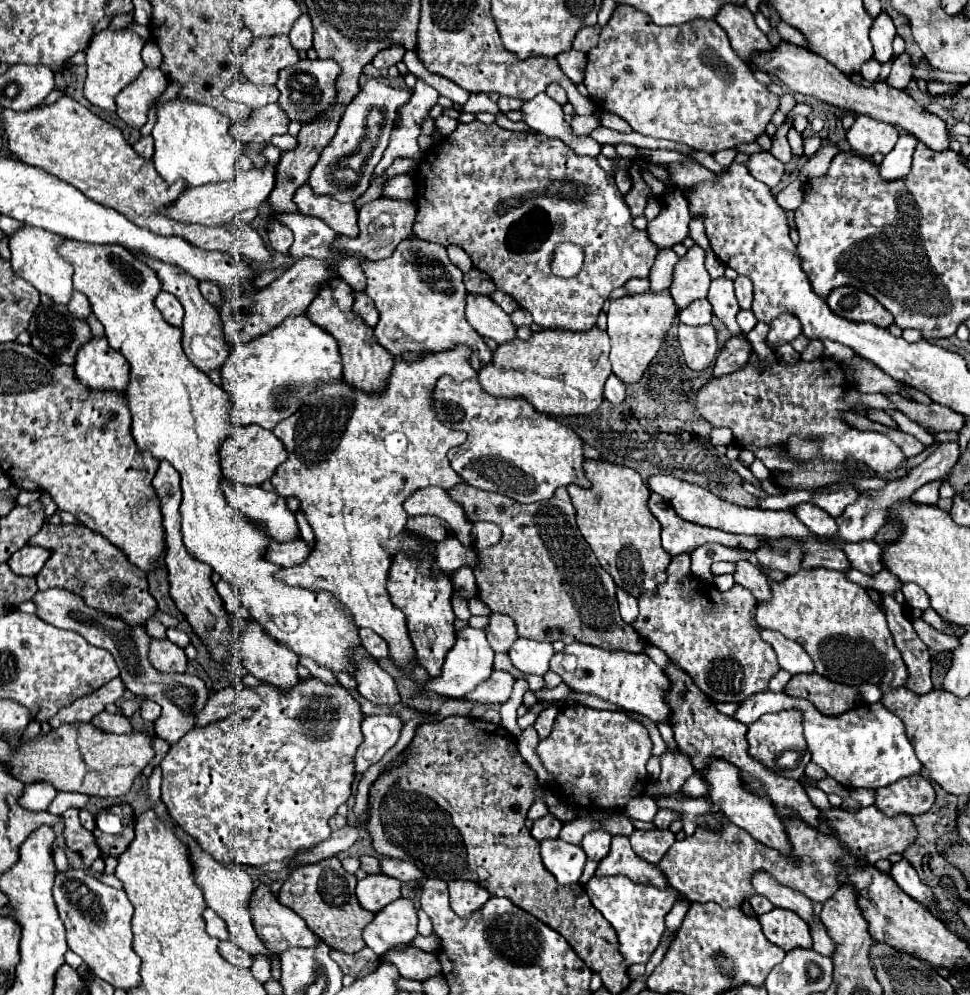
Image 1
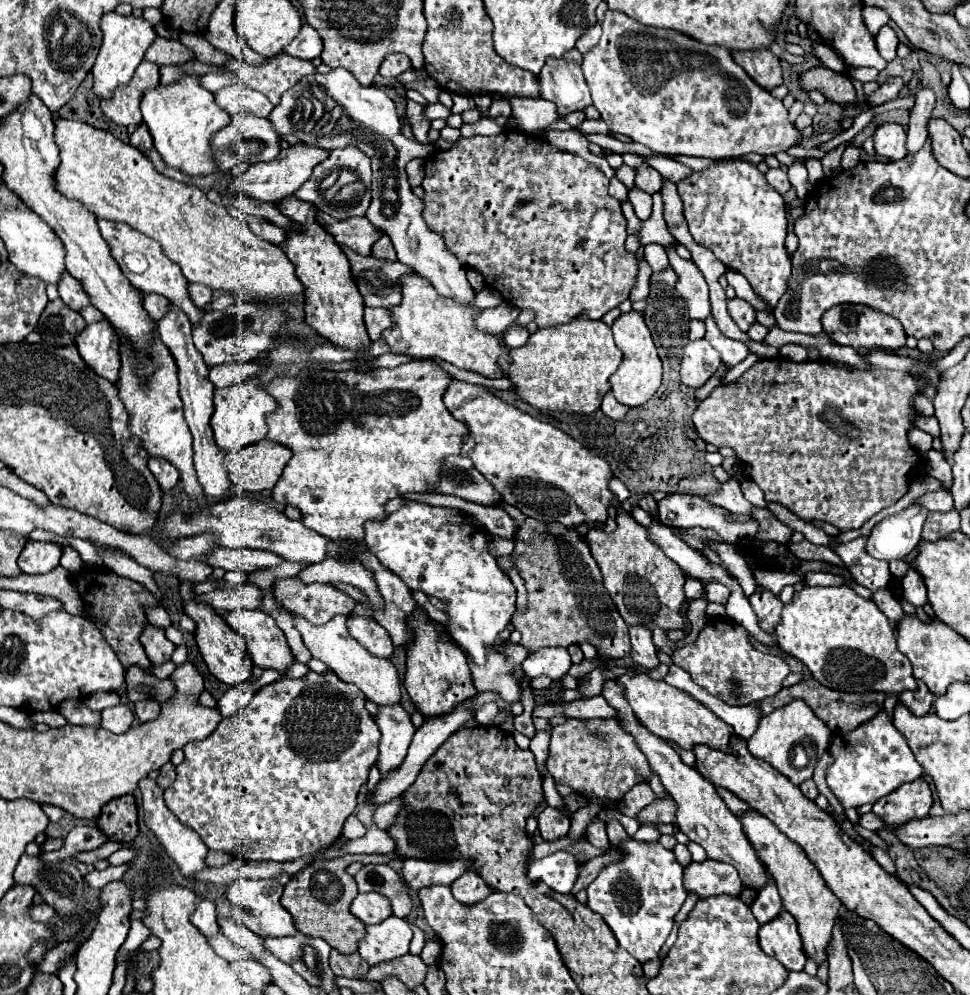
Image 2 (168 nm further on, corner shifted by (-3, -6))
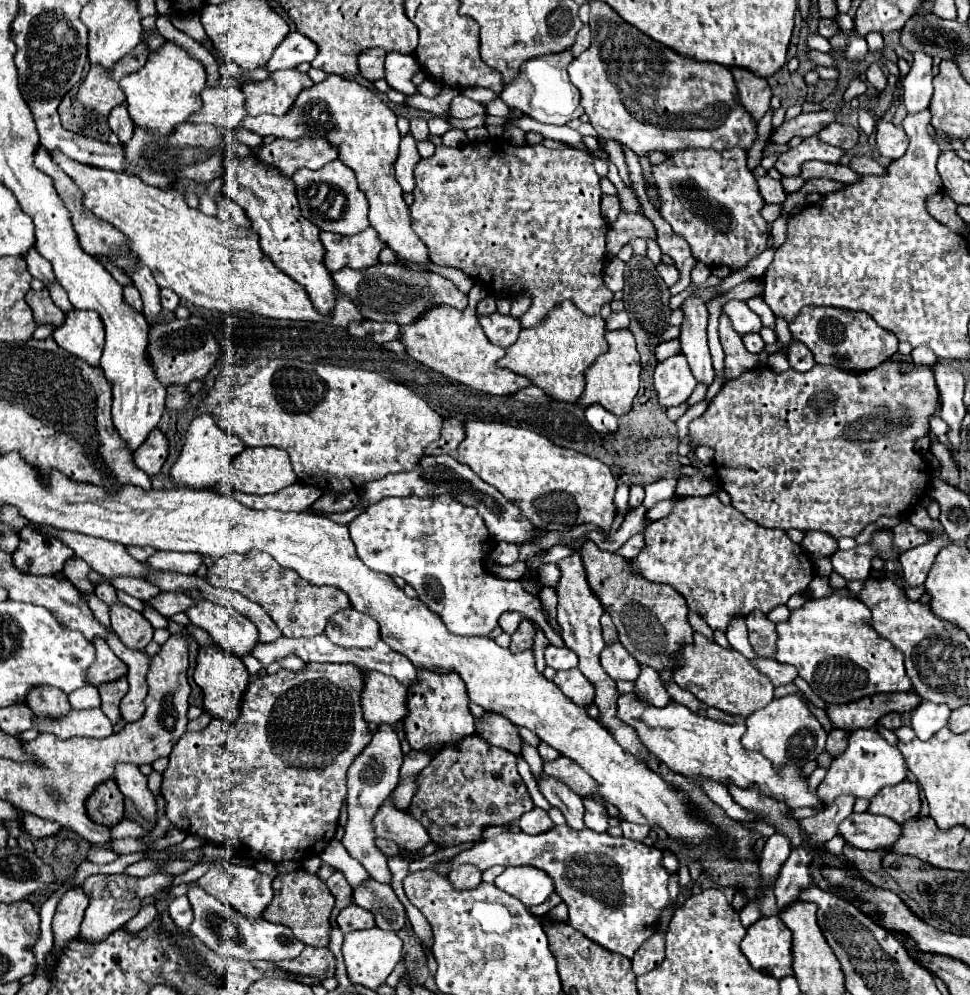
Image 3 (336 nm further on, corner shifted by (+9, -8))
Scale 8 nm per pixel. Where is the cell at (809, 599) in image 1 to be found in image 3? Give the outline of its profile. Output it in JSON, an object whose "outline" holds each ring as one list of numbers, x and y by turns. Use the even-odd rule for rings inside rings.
{"outline":[[830,595,824,599,808,599,802,609,792,611,786,623,778,623,778,649,776,661,794,665,798,675,812,687,812,691,822,697,830,705,852,703,876,693,904,693,912,689,912,683,904,671,904,655,884,637,876,633,870,625,870,609,858,599,850,599,844,595]]}

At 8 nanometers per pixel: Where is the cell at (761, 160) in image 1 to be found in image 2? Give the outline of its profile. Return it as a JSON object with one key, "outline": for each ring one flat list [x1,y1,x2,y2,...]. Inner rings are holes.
{"outline":[[768,169,766,181,768,181,768,185,774,187,780,195,784,195,784,193,790,189,788,175,786,175,786,171,782,171,782,169]]}

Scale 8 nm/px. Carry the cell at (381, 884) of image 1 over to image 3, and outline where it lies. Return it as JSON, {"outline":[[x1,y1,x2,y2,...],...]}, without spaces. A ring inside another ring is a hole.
{"outline":[[348,905,344,907,338,917,336,917,336,923,340,927,342,933,348,933,348,931,356,931,356,929,372,929,374,927,374,915,358,905]]}

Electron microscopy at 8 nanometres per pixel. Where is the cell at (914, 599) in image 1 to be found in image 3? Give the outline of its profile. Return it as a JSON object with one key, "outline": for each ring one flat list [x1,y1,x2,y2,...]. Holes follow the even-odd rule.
{"outline":[[944,535,934,537,930,543,920,545,916,549,910,549,900,555,900,563,904,567,904,579,908,585,916,587,922,585,928,577,928,569,932,567,932,561,936,559,936,553,940,553,942,547,946,547,950,541]]}

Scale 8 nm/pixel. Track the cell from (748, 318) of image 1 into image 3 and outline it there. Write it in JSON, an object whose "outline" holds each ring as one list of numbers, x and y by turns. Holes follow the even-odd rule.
{"outline":[[748,333,748,335,742,337,742,341,744,341,744,345,746,345,746,349,750,353,760,353,764,349,764,345,766,345,758,333]]}

